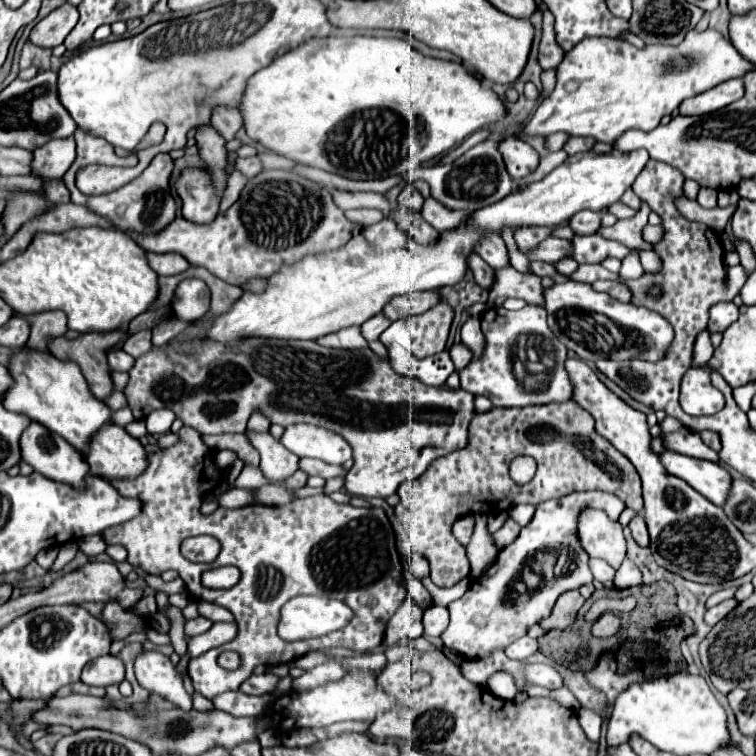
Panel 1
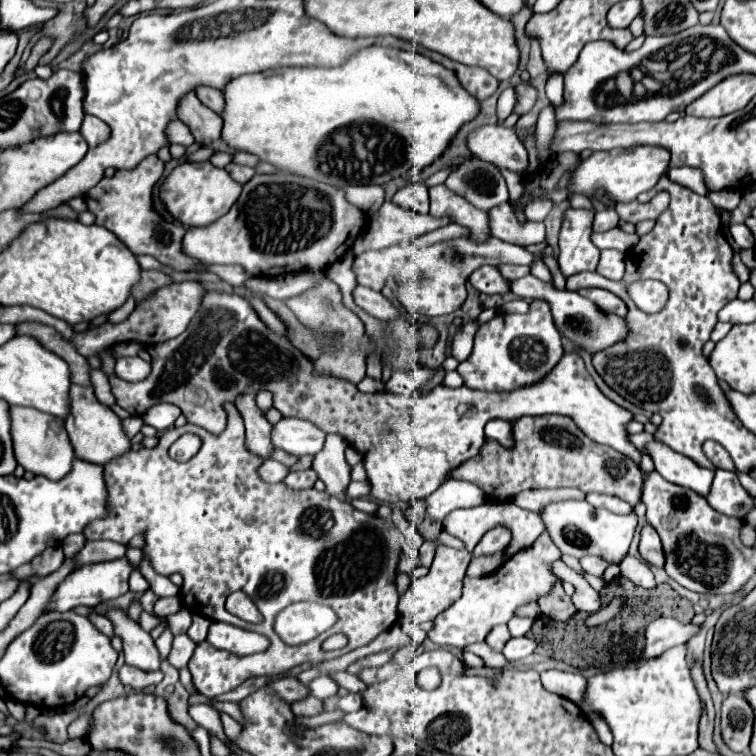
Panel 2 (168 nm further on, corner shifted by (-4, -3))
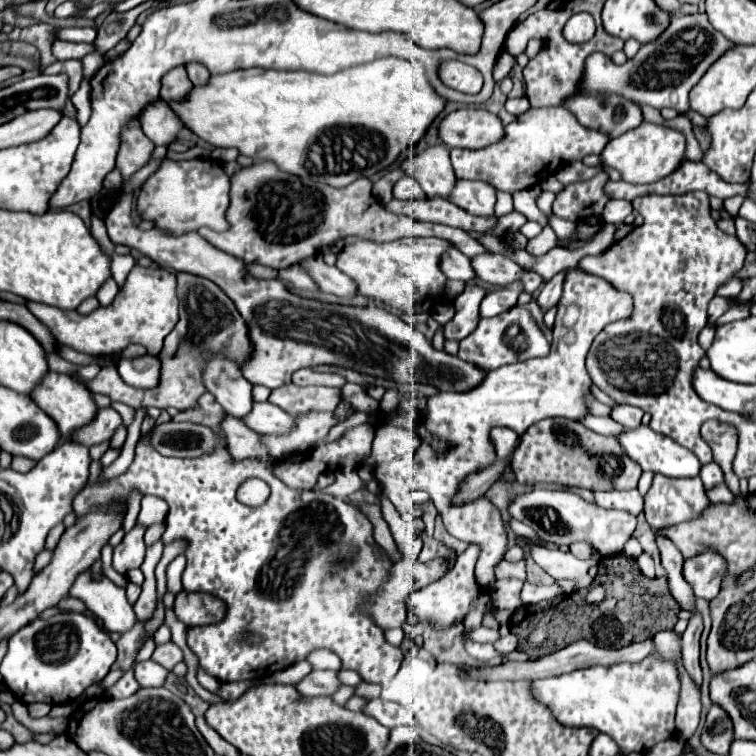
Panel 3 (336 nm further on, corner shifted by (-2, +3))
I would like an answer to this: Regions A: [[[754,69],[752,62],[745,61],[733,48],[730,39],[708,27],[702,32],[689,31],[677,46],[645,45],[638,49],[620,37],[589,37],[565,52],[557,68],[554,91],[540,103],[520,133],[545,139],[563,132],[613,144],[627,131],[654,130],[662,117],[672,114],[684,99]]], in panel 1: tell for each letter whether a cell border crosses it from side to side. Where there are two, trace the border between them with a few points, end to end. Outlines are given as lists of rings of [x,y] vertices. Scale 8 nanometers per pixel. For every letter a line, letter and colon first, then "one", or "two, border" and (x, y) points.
A: one

